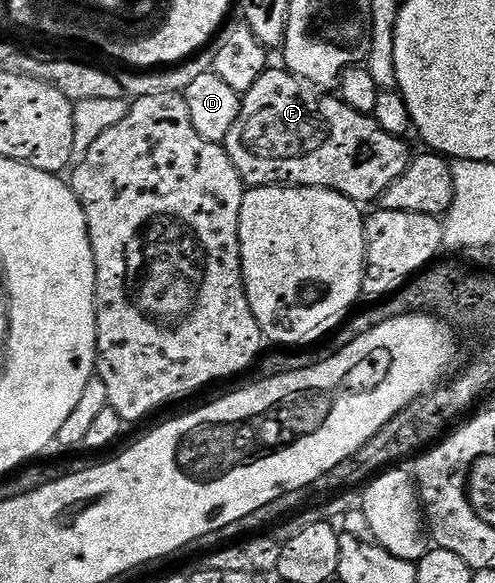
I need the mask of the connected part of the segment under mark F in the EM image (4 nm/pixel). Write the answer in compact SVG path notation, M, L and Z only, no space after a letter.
M279 68L265 69L258 83L254 83L254 87L243 94L238 119L234 119L234 127L230 127L230 135L226 135L222 143L245 186L318 187L346 195L357 203L379 202L386 187L390 187L390 183L394 183L402 171L406 171L410 160L409 142L403 137L390 135L390 131L382 131L375 117L354 111L354 107L340 100L339 96L321 95L301 77L295 77L287 68Z

